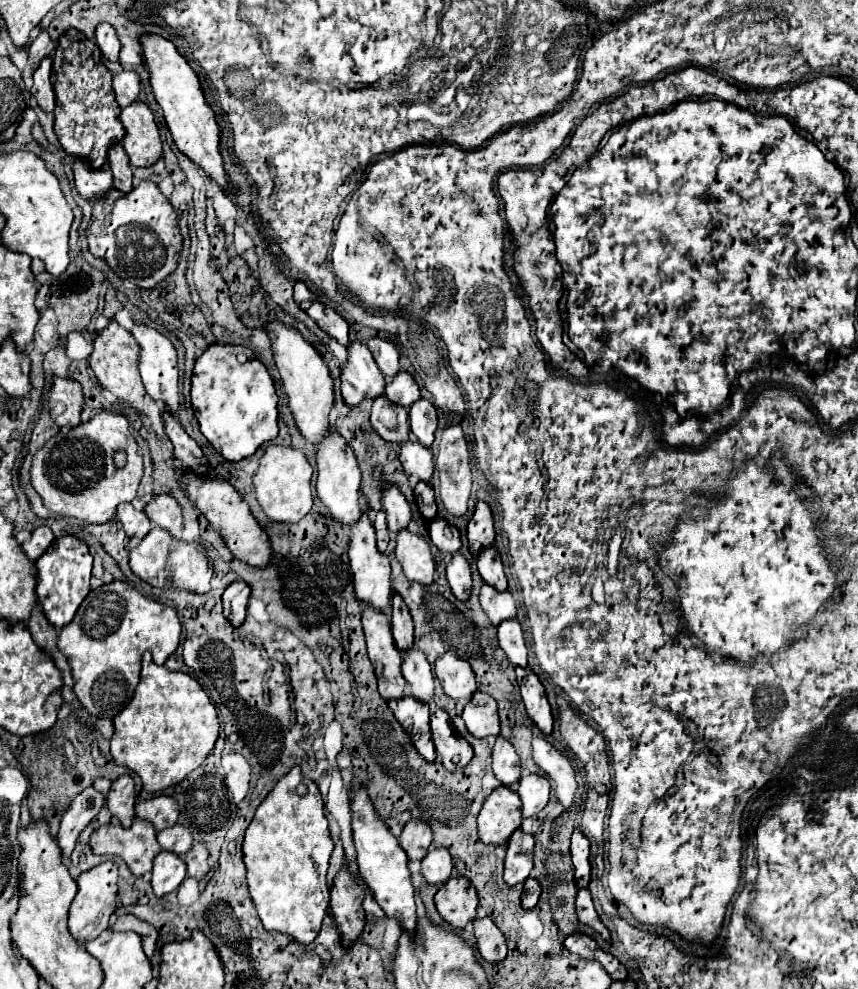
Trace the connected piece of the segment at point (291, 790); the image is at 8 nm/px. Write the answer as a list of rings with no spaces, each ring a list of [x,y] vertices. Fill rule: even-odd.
[[[294,767],[292,773],[284,775],[274,791],[262,801],[244,839],[250,897],[264,929],[284,933],[302,945],[316,939],[322,919],[330,909],[326,871],[332,851],[334,843],[318,785],[304,779],[300,767]],[[302,785],[306,785],[304,795],[300,795],[300,789],[304,789]]]

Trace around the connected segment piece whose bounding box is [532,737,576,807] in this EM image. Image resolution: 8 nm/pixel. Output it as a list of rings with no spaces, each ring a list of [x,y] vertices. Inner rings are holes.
[[[534,737],[532,739],[532,759],[544,771],[544,775],[554,783],[558,801],[564,807],[570,807],[574,801],[576,779],[574,779],[574,769],[568,757],[564,757],[564,753],[560,753],[544,737]]]

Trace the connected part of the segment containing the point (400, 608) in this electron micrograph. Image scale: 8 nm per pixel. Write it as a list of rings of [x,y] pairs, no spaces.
[[[398,593],[392,595],[392,635],[398,649],[404,651],[412,647],[412,635],[414,635],[412,615]]]

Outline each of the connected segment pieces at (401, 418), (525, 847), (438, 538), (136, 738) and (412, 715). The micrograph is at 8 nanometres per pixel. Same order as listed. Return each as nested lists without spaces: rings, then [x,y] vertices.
[[[384,395],[372,401],[370,423],[374,431],[386,441],[402,443],[408,439],[408,409],[404,409],[402,405],[392,405],[392,401],[388,401],[388,397]]]
[[[516,831],[506,847],[506,863],[504,863],[504,881],[514,887],[524,883],[532,871],[532,851],[534,851],[534,837],[526,835],[524,831]]]
[[[434,519],[434,521],[430,521],[428,533],[430,533],[432,543],[434,543],[440,551],[456,553],[456,551],[460,549],[460,531],[458,531],[454,525],[450,525],[448,521],[444,521],[444,519]]]
[[[144,653],[142,675],[132,701],[114,717],[110,753],[118,765],[136,771],[148,793],[178,785],[212,751],[218,739],[218,713],[196,679],[158,667]]]
[[[400,697],[396,701],[388,701],[388,707],[394,711],[404,731],[412,737],[418,753],[428,761],[434,761],[436,749],[430,733],[428,705],[420,705],[420,701],[416,701],[414,697]]]

